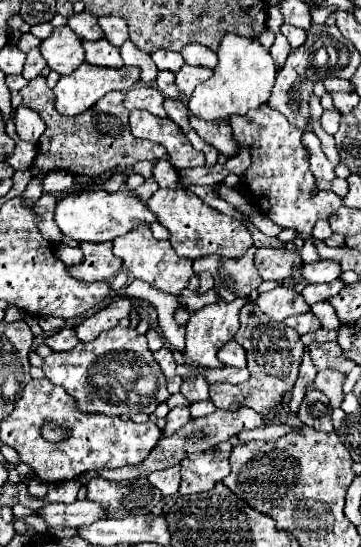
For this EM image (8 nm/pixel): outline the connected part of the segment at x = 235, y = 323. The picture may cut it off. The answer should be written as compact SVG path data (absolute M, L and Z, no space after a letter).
M237 298L235 302L217 302L217 304L209 304L201 310L197 310L189 318L187 322L187 336L185 336L185 356L193 362L197 362L199 366L205 366L205 368L223 368L223 364L219 362L217 358L217 350L233 340L235 332L239 329L239 308L243 304L247 304L249 298Z

